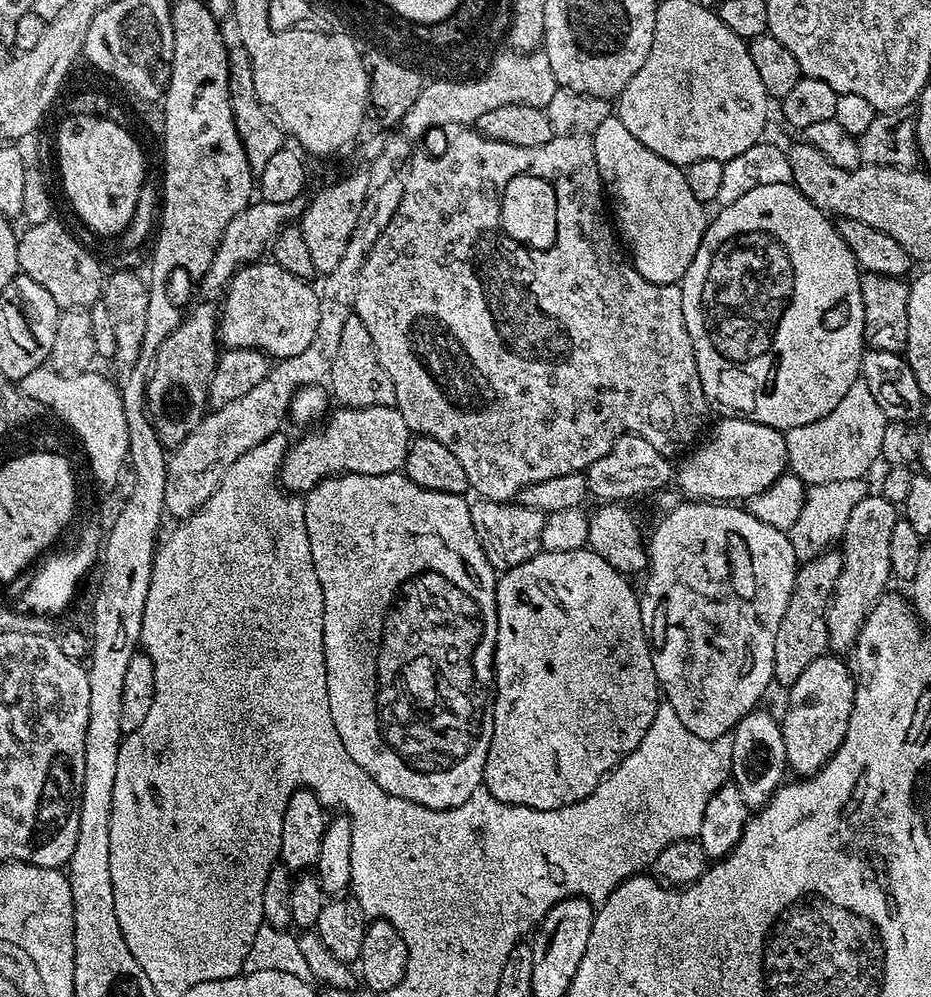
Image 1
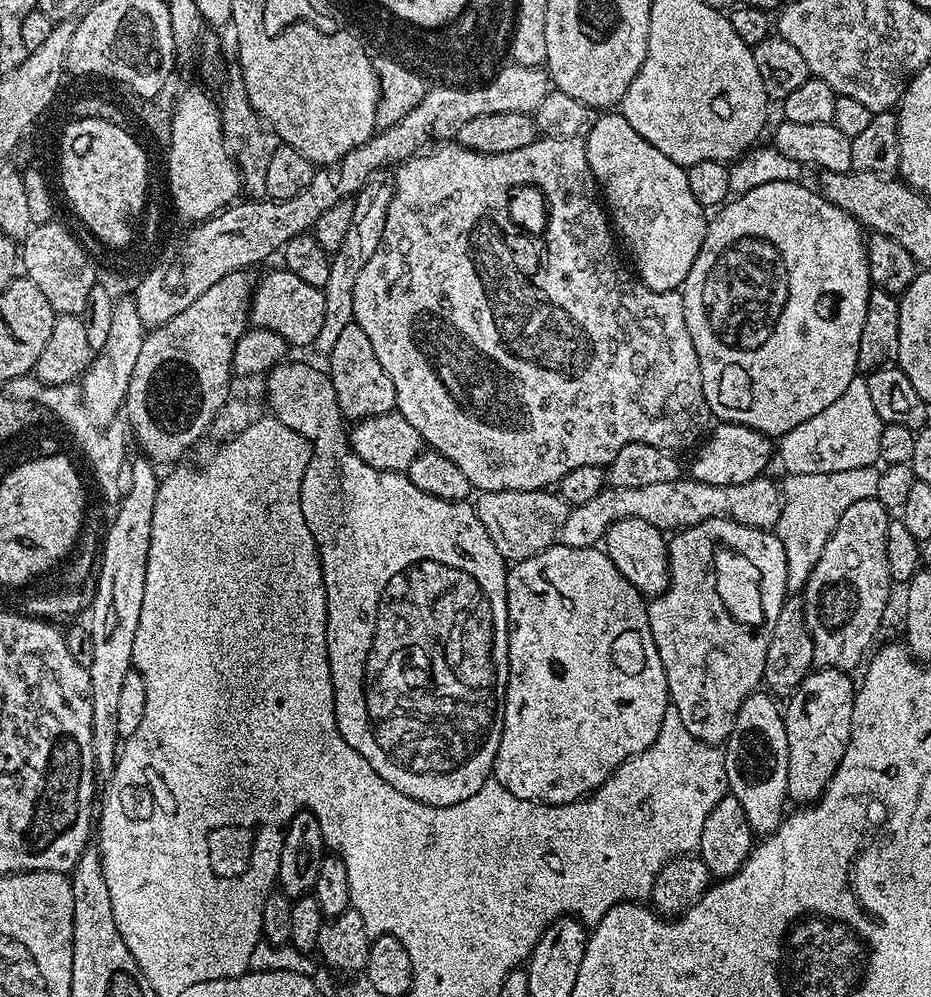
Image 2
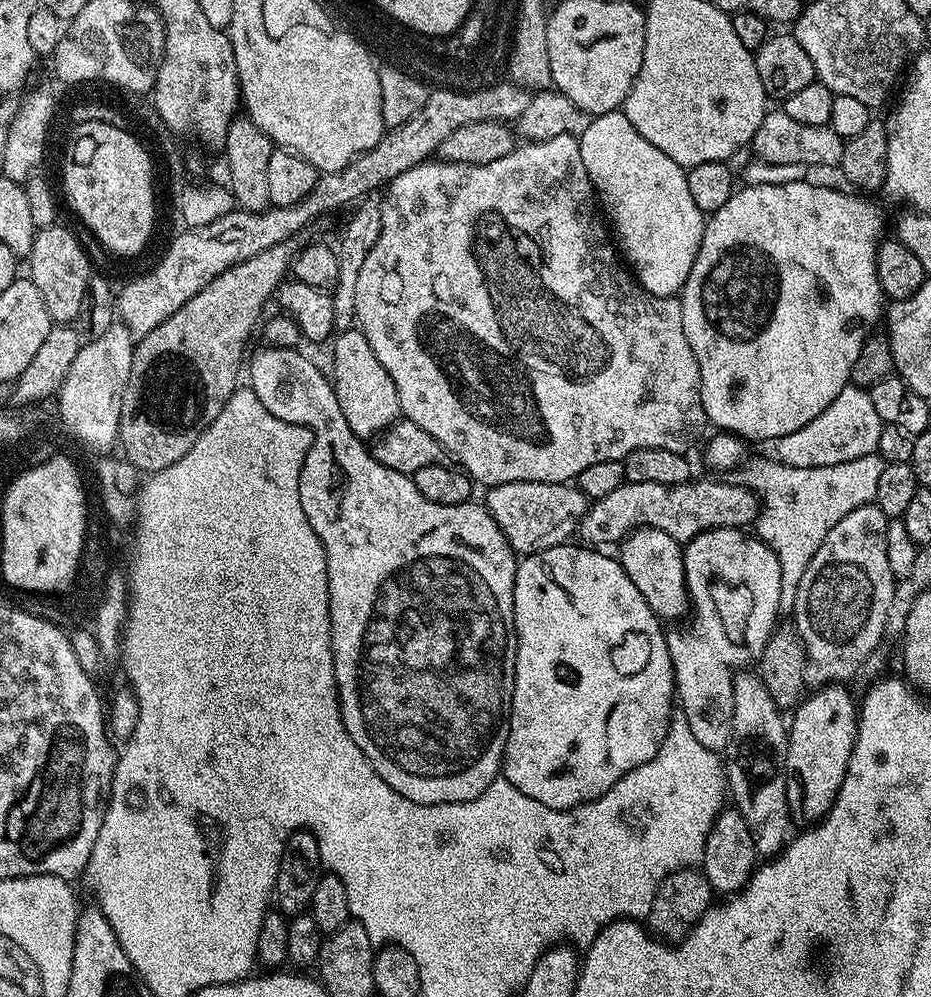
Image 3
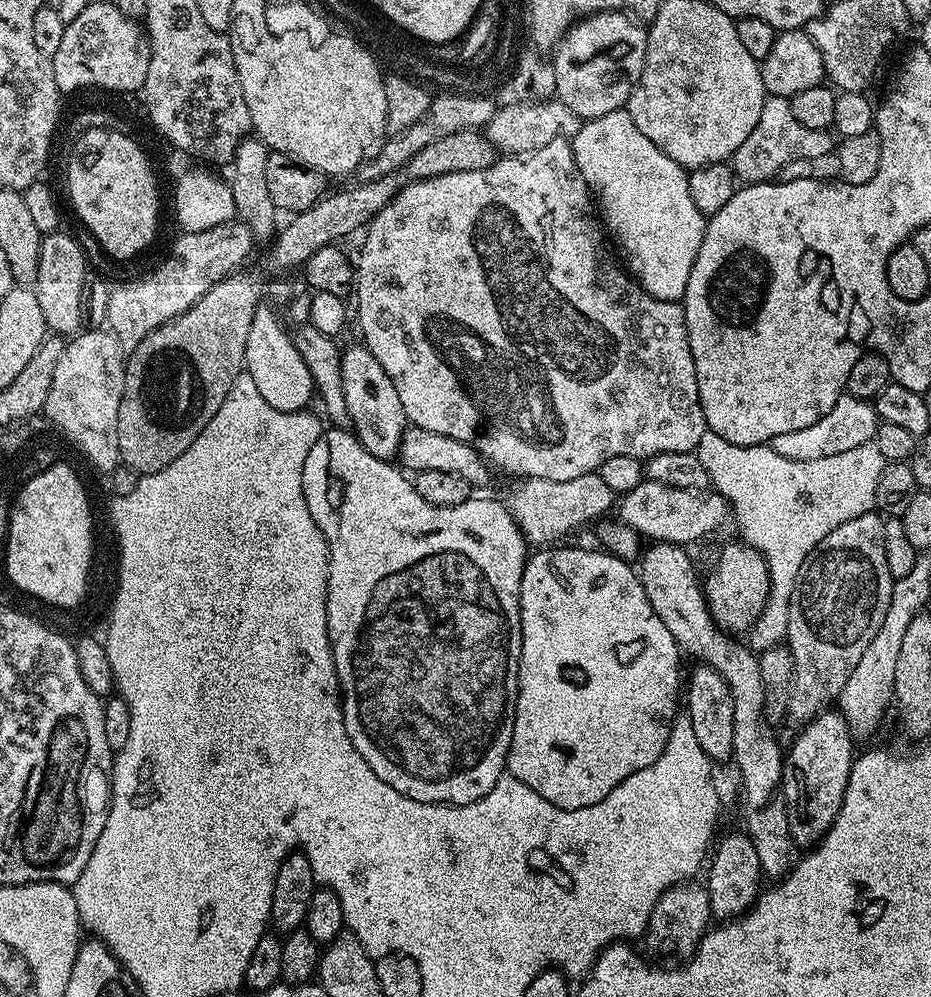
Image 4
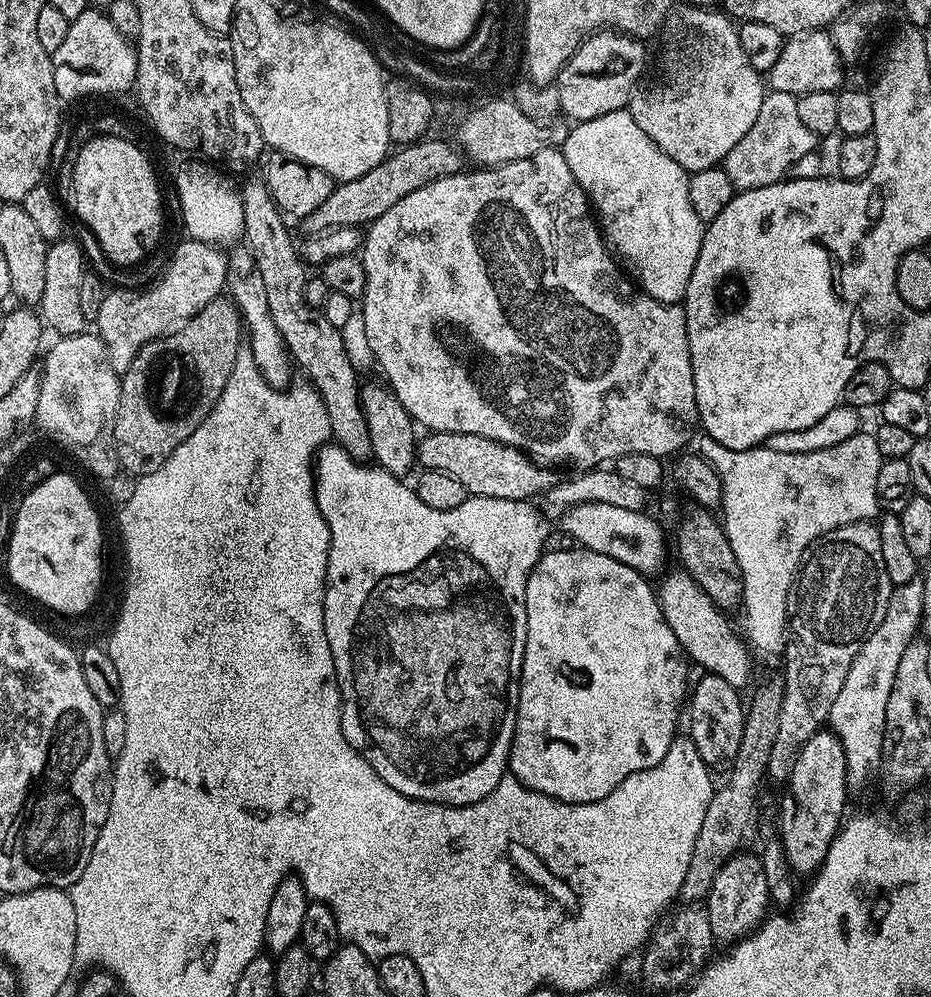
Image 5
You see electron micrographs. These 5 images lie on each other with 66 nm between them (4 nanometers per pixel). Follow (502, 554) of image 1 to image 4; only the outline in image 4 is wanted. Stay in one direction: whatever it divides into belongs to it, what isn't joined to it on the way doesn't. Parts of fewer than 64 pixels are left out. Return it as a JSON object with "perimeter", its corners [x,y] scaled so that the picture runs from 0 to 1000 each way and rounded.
{"perimeter":[[[640,473],[629,475],[625,479],[612,479],[612,483],[591,483],[590,481],[573,481],[563,479],[550,494],[544,498],[546,515],[552,520],[552,524],[559,529],[559,534],[563,541],[571,548],[593,548],[605,540],[609,534],[614,534],[618,530],[623,530],[626,526],[632,526],[642,518],[648,519],[651,514],[658,511],[663,505],[664,497],[657,493],[655,487]]]}

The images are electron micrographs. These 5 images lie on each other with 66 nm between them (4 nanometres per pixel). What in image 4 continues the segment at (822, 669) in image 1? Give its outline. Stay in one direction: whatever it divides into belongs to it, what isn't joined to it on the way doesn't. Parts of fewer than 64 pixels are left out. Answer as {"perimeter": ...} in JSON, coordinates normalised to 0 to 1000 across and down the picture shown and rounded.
{"perimeter":[[[901,712],[879,716],[856,734],[859,735],[851,751],[846,750],[841,759],[840,795],[852,848],[856,852],[868,853],[880,847],[892,832],[896,820],[900,820],[917,761],[917,739],[909,718]]]}

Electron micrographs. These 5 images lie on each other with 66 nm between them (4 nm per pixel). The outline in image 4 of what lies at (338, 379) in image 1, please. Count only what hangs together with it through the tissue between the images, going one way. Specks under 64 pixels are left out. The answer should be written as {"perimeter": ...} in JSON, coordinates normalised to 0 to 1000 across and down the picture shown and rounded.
{"perimeter":[[[387,343],[366,352],[365,370],[377,432],[387,440],[387,446],[402,455],[402,459],[424,462],[430,455],[434,433],[440,426],[436,411],[432,411],[427,391],[423,391],[423,383],[419,383],[419,375],[410,371],[410,363],[406,363],[406,359],[402,359],[402,355],[397,355]]]}

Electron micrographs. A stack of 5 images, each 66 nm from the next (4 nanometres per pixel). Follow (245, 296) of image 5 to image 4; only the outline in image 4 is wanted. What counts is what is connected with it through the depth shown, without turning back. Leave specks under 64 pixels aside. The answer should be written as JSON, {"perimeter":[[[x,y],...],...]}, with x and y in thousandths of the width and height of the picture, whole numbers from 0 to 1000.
{"perimeter":[[[276,304],[269,323],[269,335],[264,335],[264,376],[273,383],[277,395],[286,399],[286,403],[294,407],[294,411],[325,413],[332,408],[331,404],[337,401],[335,376],[333,371],[329,371],[329,363],[324,363],[324,355],[320,355],[317,340],[292,314],[293,306],[288,305]]]}

